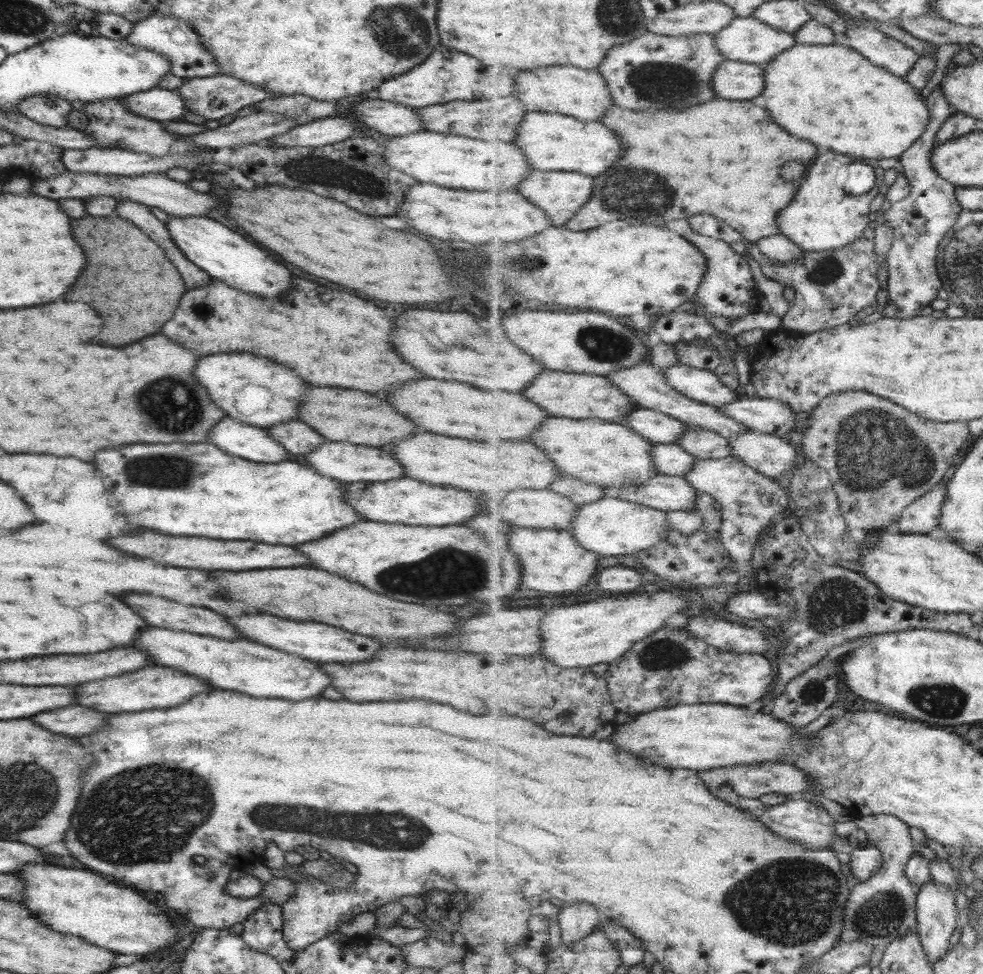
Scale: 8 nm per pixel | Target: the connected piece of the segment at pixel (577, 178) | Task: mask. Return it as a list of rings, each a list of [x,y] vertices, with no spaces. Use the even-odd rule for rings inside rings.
[[[533,169],[515,190],[543,209],[556,227],[565,227],[568,220],[590,202],[596,181],[591,175],[581,172],[542,171]]]

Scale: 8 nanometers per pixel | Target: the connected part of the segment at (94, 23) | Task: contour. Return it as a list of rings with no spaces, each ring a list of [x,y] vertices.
[[[94,10],[84,11],[83,19],[90,26],[94,36],[102,36],[109,40],[120,40],[131,32],[132,22],[125,20],[122,16],[111,13],[98,13]]]

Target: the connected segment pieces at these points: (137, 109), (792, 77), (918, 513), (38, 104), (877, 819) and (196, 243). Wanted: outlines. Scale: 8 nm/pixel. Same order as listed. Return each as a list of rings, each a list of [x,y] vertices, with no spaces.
[[[149,88],[145,92],[135,92],[120,100],[129,113],[141,118],[156,120],[159,123],[175,121],[186,113],[176,90]]]
[[[797,43],[765,64],[767,88],[763,91],[765,108],[793,136],[809,140],[817,146],[831,148],[845,156],[857,158],[901,158],[926,133],[931,113],[921,92],[905,77],[877,67],[860,52],[845,46],[808,45]]]
[[[937,484],[933,490],[915,499],[904,510],[896,528],[903,533],[931,534],[941,524],[942,508],[947,498],[947,484]]]
[[[51,95],[31,96],[16,106],[29,120],[55,129],[68,127],[68,114],[73,110],[68,101]]]
[[[869,815],[854,820],[856,826],[865,831],[867,842],[882,850],[884,863],[877,874],[852,886],[841,940],[843,943],[862,940],[876,949],[885,950],[896,938],[909,932],[918,932],[917,890],[911,886],[912,882],[906,875],[908,862],[915,853],[915,843],[909,832],[911,826],[895,815]]]
[[[170,216],[164,225],[169,238],[183,252],[183,256],[211,278],[217,278],[231,288],[269,298],[279,296],[285,288],[289,288],[289,270],[277,264],[267,252],[249,244],[245,238],[227,230],[219,222],[203,216]]]

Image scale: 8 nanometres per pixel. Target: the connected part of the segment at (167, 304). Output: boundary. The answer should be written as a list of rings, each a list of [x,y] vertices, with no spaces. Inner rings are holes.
[[[115,213],[103,217],[83,215],[79,220],[71,220],[69,228],[73,240],[83,250],[85,266],[69,292],[61,298],[71,302],[83,300],[101,316],[101,336],[97,336],[97,340],[101,340],[101,344],[123,346],[129,344],[129,340],[135,342],[159,332],[161,324],[173,314],[183,292],[177,270],[167,262],[159,247]]]

